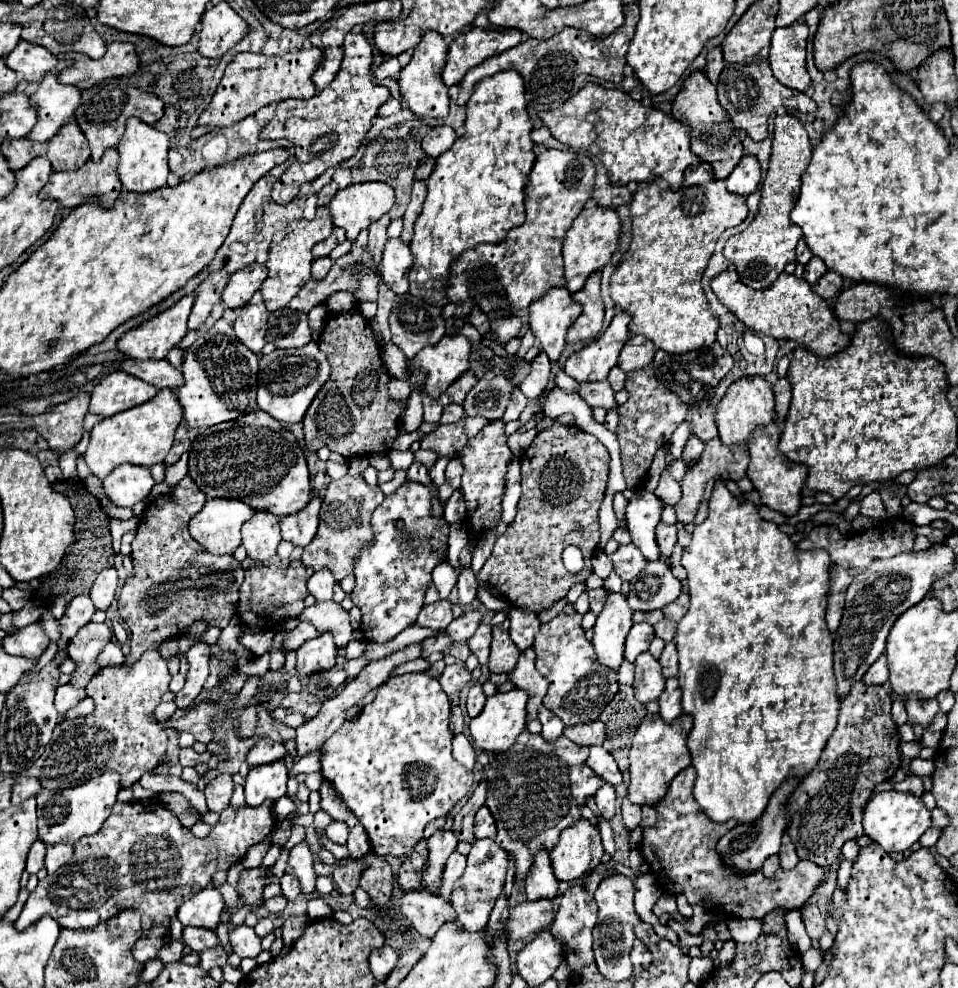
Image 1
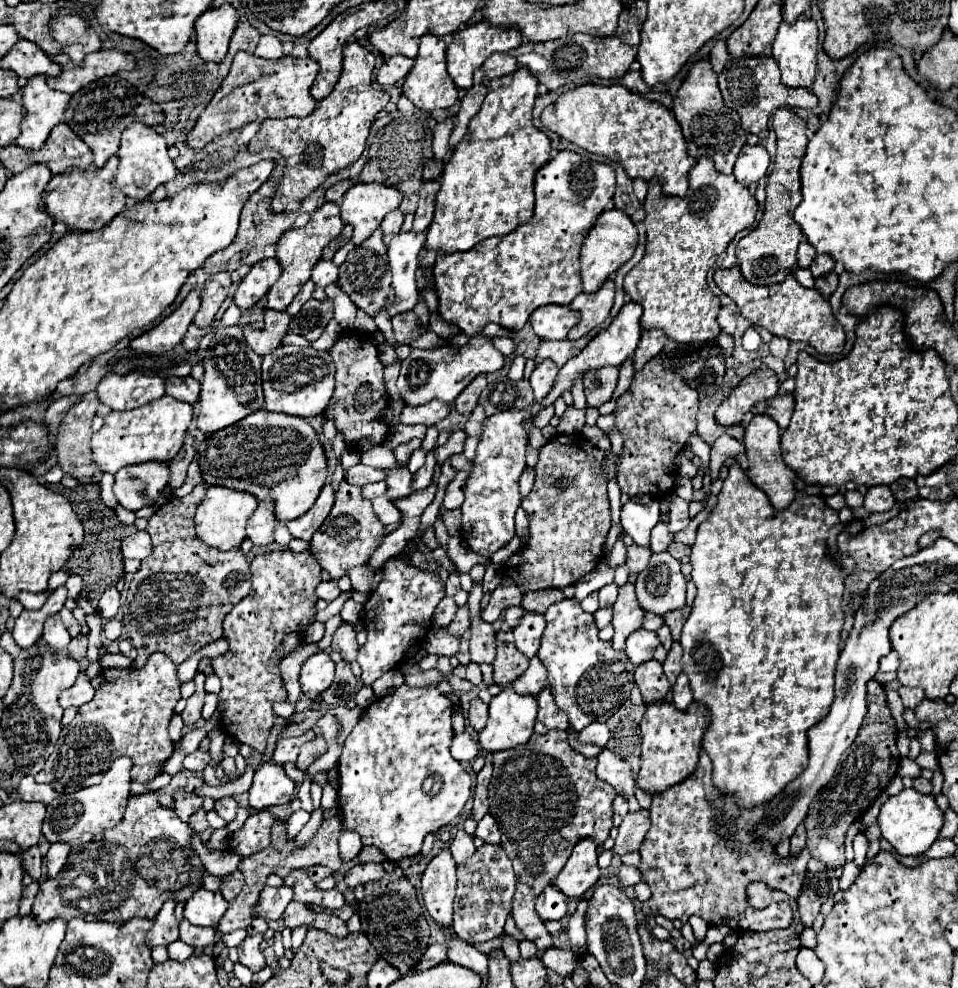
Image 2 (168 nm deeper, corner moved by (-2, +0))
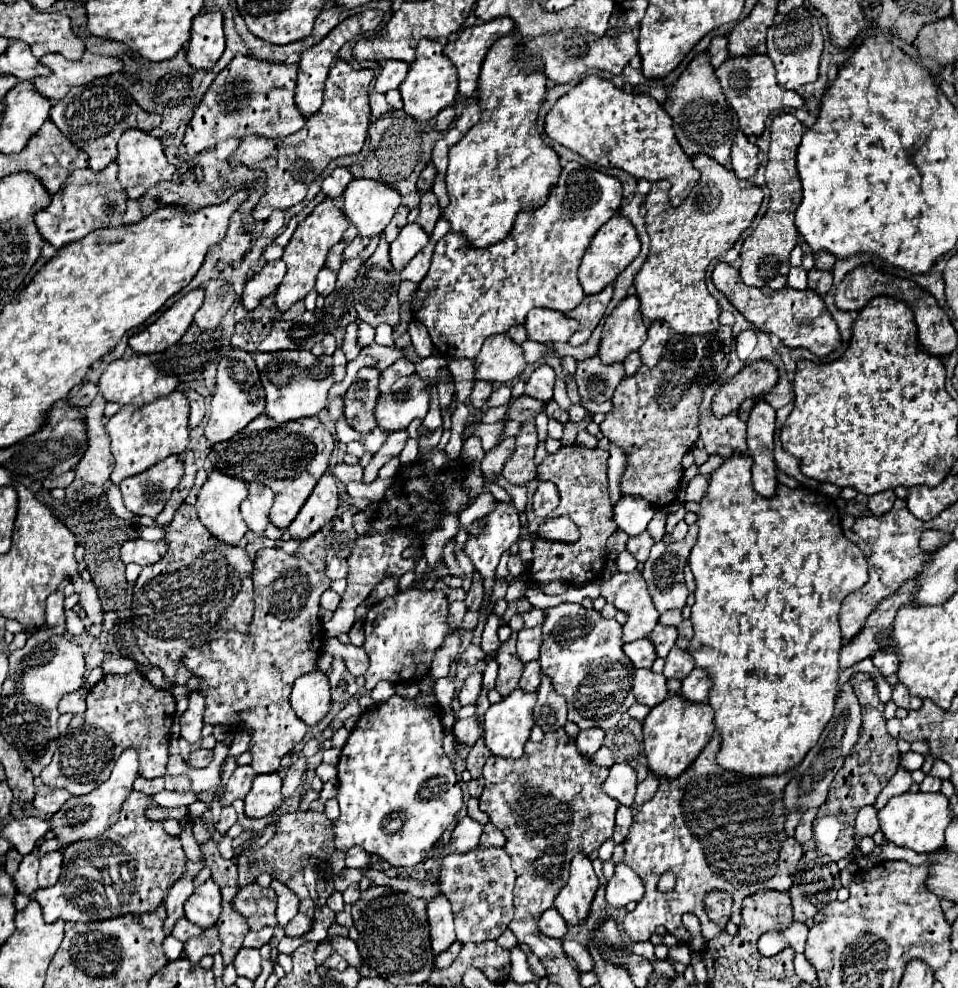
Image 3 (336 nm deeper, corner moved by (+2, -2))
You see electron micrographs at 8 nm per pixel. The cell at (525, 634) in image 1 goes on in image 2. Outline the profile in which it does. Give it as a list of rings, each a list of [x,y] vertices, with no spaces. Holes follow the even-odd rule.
[[[526,612],[526,616],[522,618],[520,626],[514,628],[516,648],[518,648],[524,656],[534,658],[536,652],[538,652],[538,648],[540,648],[544,628],[546,628],[546,620],[544,620],[542,614]]]

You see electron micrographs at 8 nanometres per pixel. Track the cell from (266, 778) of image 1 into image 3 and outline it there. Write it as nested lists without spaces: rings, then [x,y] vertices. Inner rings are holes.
[[[278,772],[272,774],[258,774],[252,782],[250,792],[244,798],[244,812],[250,818],[264,818],[276,812],[284,798],[282,798],[282,778]]]

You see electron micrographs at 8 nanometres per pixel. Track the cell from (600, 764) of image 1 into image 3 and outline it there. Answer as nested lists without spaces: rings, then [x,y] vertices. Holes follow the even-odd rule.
[[[614,764],[608,768],[610,774],[604,780],[602,788],[608,796],[616,798],[620,804],[630,806],[636,794],[636,772],[628,764]]]

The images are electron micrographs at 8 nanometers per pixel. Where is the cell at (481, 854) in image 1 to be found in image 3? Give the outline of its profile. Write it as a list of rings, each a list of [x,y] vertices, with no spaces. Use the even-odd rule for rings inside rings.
[[[474,848],[466,854],[448,854],[440,864],[440,886],[452,904],[456,938],[464,942],[496,940],[514,916],[512,888],[516,874],[510,866],[510,856],[504,848]]]

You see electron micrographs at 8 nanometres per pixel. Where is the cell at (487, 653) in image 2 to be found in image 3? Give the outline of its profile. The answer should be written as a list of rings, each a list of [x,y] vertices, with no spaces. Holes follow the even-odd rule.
[[[490,614],[488,620],[486,620],[486,626],[484,626],[484,632],[482,632],[482,642],[480,642],[480,648],[484,650],[484,654],[488,658],[494,658],[498,646],[500,646],[500,640],[498,640],[498,626],[500,626],[500,620],[496,614]]]

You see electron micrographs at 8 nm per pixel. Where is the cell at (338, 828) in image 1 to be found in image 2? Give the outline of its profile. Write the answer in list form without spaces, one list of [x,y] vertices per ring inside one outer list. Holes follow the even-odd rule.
[[[342,828],[342,834],[340,834],[340,856],[344,862],[350,862],[354,860],[360,850],[362,850],[362,842],[360,842],[360,836],[356,832],[348,832]]]

